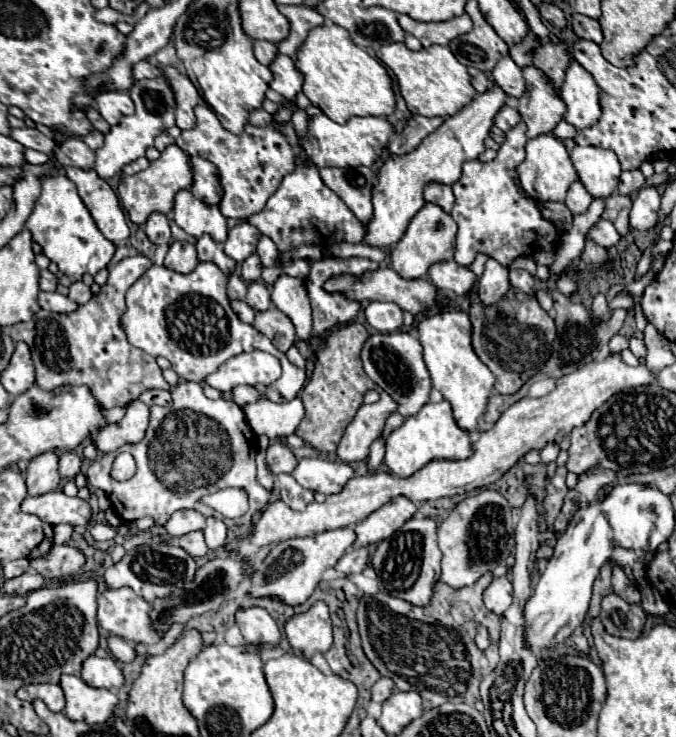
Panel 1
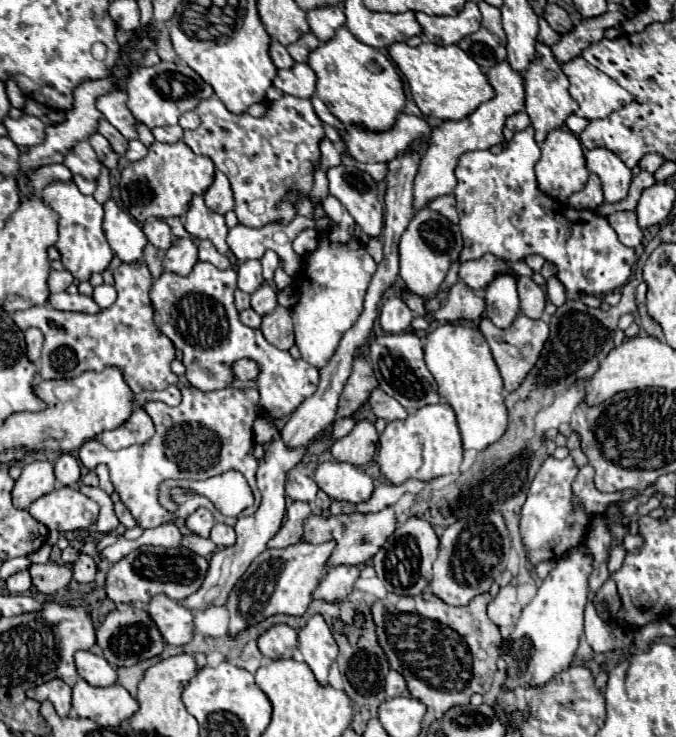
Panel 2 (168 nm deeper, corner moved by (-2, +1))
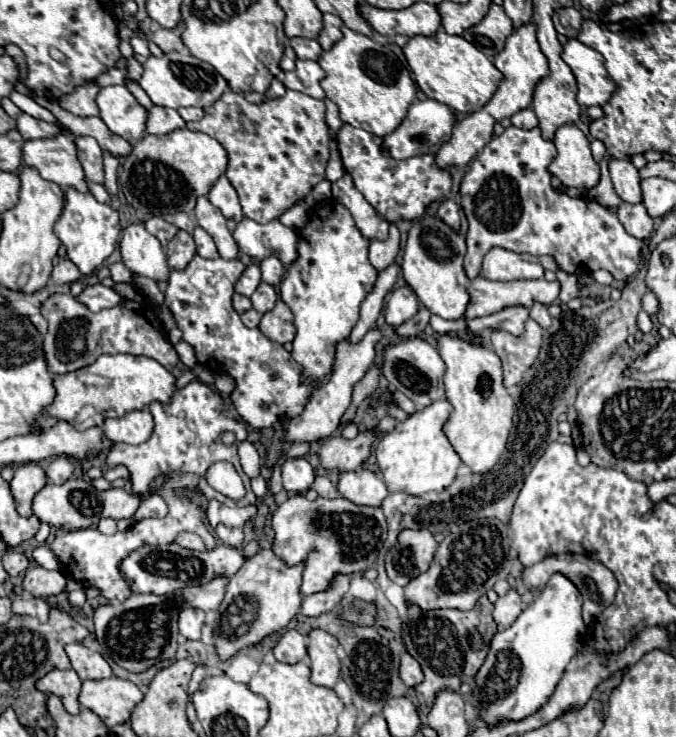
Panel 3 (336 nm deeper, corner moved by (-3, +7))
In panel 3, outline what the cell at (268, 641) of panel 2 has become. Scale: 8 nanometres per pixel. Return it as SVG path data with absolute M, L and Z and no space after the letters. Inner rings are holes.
M289 629L273 647L273 655L281 663L299 663L307 657L307 641L299 631Z

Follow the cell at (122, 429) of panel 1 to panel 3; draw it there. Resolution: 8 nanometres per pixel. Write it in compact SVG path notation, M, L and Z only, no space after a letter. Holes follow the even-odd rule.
M139 409L139 411L131 411L121 419L105 419L103 423L103 435L117 443L143 443L145 439L149 439L149 435L153 433L153 415L149 413L149 409Z

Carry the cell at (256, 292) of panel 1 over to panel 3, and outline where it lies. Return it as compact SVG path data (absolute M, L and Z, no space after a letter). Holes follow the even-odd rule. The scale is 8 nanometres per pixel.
M261 283L257 287L257 291L251 295L251 301L253 301L253 309L259 311L259 313L267 313L275 307L275 301L277 301L277 291L273 285L269 283Z

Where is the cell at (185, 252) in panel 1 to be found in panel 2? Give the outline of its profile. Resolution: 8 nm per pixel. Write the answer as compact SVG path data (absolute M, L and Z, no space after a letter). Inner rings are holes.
M174 239L172 247L166 251L164 257L164 269L178 273L178 275L188 275L192 267L198 261L198 249L192 239Z

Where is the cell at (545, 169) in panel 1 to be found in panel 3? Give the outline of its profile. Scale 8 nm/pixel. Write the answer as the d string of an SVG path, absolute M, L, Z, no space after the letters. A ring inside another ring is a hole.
M565 123L555 131L553 139L557 157L547 167L565 187L591 189L599 179L599 165L593 161L585 133L573 123Z

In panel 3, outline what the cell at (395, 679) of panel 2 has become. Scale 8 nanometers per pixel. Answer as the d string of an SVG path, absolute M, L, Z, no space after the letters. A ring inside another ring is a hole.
M405 653L405 655L401 657L399 677L401 677L401 681L403 681L407 687L415 687L415 685L421 683L421 679L423 679L423 671L421 671L419 663L417 663L409 653Z

